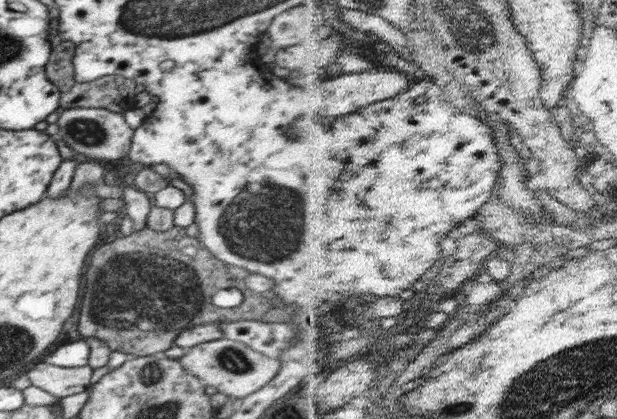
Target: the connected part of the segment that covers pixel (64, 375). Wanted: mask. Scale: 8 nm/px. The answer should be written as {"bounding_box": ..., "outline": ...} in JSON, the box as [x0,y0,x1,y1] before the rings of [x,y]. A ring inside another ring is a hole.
{"bounding_box":[27,362,93,399],"outline":[[[43,362],[36,364],[27,374],[33,386],[62,399],[89,391],[93,371],[89,365],[65,368]]]}

